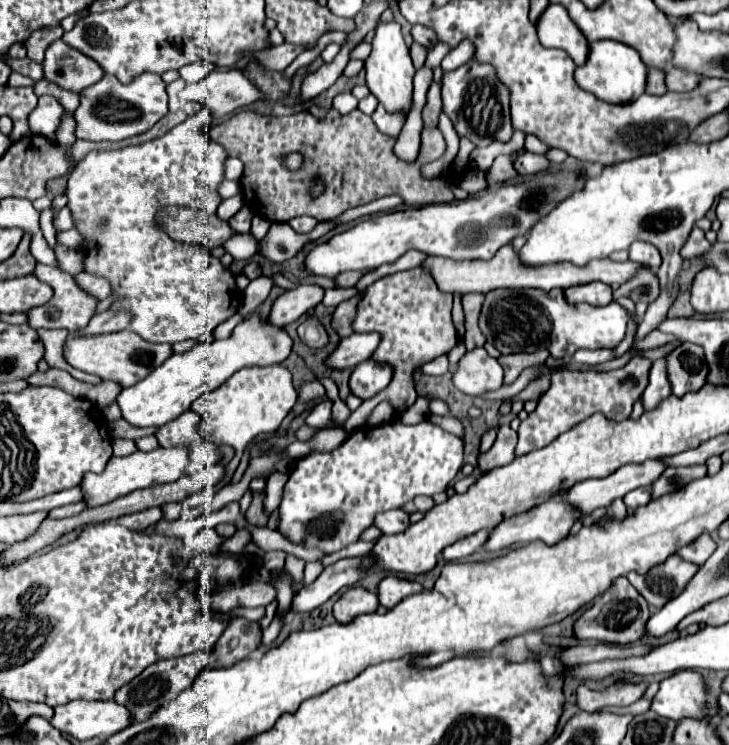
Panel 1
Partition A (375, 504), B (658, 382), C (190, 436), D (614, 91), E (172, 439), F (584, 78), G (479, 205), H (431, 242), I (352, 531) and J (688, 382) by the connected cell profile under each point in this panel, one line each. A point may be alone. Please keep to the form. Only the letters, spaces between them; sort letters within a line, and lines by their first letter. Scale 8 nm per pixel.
A I
B
C E
D F
G H
J

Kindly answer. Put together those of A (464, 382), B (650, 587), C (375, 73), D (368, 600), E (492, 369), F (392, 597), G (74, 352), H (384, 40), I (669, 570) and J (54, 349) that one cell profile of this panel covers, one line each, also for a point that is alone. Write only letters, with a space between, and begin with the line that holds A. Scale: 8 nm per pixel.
A E
B I
C H
D
F
G
J

